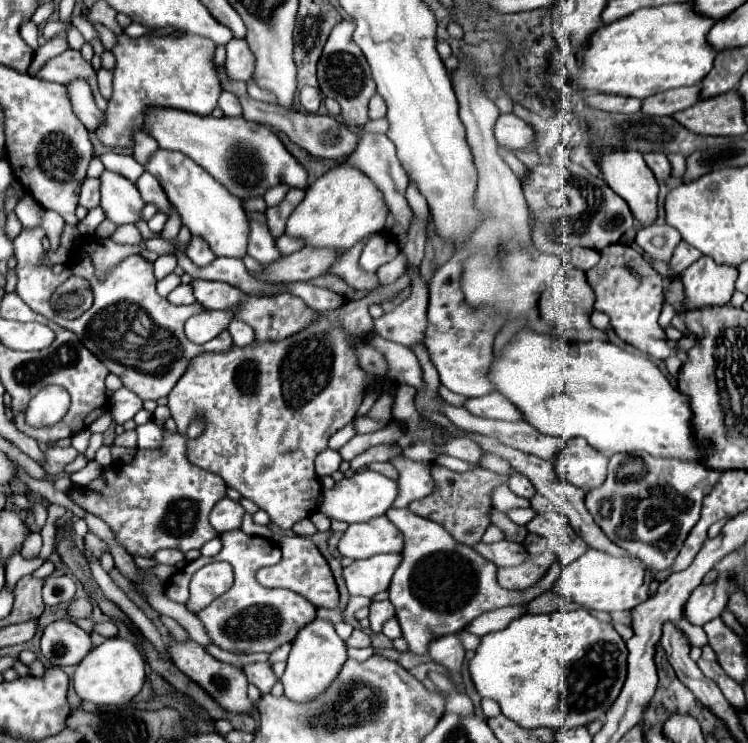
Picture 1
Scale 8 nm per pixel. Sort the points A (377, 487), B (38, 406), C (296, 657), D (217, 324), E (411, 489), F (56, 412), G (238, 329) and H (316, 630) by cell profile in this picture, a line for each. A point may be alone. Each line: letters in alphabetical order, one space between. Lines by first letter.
A
B F
C H
D
E
G

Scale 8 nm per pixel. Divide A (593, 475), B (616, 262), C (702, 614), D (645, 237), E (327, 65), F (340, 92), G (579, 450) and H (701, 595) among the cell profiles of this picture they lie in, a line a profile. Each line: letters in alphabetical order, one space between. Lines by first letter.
A G
B
C H
D
E F

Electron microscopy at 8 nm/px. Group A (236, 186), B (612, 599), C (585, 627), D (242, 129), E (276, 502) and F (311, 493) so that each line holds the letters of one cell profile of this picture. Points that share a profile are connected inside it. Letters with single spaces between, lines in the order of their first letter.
A D
B
C
E F

